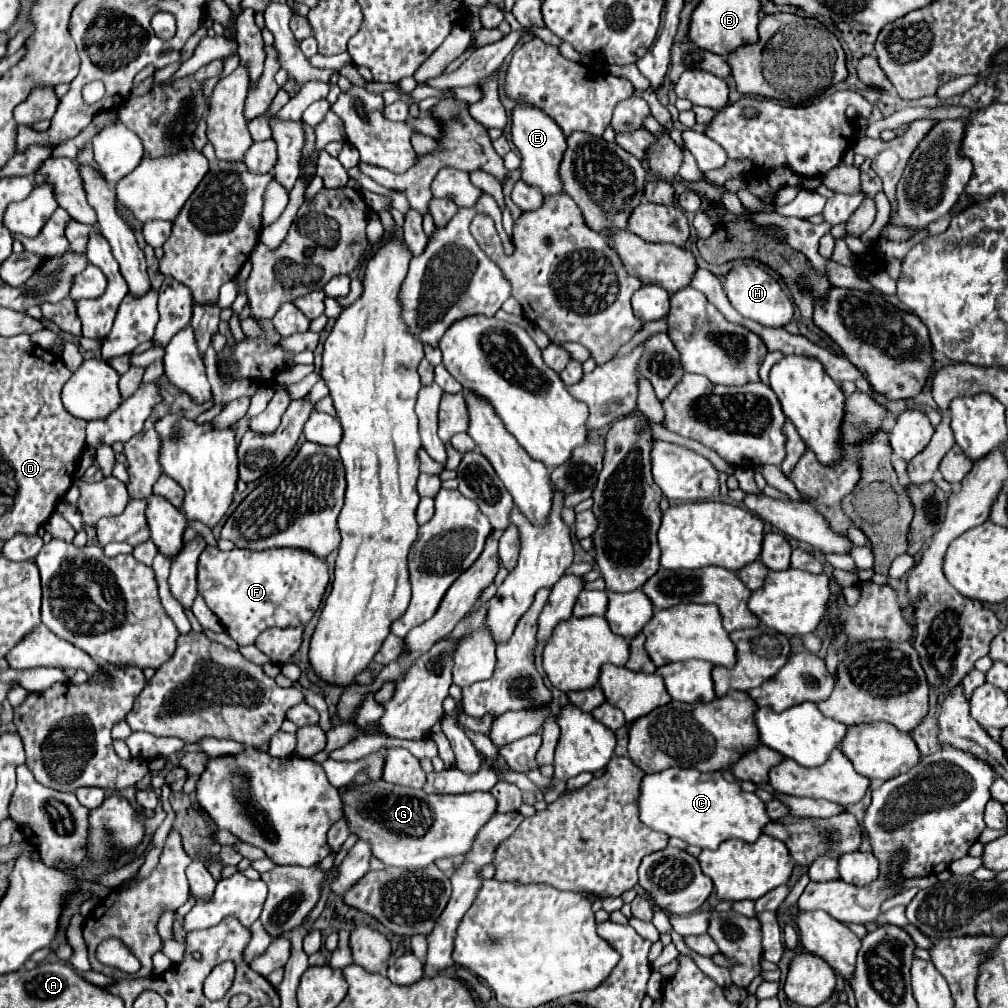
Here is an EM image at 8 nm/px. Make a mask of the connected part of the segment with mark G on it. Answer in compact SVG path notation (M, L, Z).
M377 780L373 784L367 786L355 786L349 792L343 794L343 816L349 822L351 832L355 832L359 836L359 840L367 840L371 842L373 848L373 856L377 856L385 866L397 866L397 868L425 868L431 862L435 862L437 858L461 858L463 854L467 854L467 850L473 846L473 840L477 838L481 826L485 826L485 822L489 820L489 816L493 816L497 812L497 800L489 794L489 792L469 792L469 794L425 794L423 790L413 790L413 788L405 788L405 786L395 786L395 784L387 784L385 780Z

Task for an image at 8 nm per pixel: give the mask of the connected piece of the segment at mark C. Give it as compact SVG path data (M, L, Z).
M667 768L663 772L645 774L637 808L645 826L709 850L715 850L729 838L755 842L761 828L769 822L765 804L755 794L743 792L739 782L727 782L721 772L699 772L687 768Z

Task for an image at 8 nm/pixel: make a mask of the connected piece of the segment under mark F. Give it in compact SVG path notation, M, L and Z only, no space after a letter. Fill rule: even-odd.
M207 546L199 556L199 574L197 574L197 590L205 598L211 612L219 618L227 634L239 644L253 644L255 638L267 628L289 628L289 626L305 626L311 616L317 612L321 604L321 596L327 588L329 572L321 558L311 552L295 550L295 548L271 548L263 552L255 550L229 550L221 552L215 546Z

